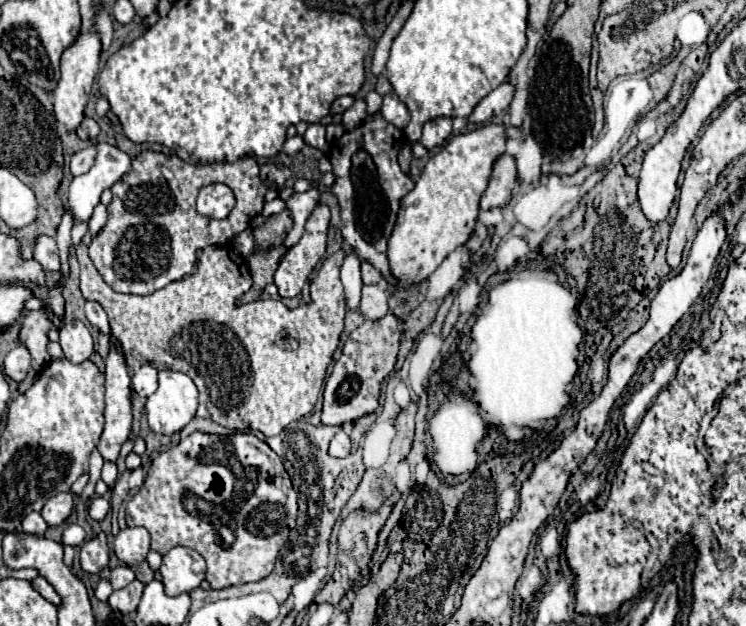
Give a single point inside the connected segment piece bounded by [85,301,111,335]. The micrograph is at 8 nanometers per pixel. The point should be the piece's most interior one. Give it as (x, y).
(94, 311)

